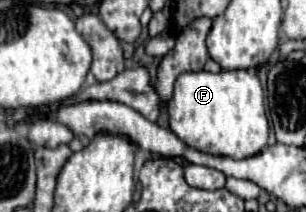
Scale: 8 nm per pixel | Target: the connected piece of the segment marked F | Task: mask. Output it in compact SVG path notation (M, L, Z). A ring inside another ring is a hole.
M222 70L218 74L212 72L186 72L180 74L174 84L174 96L168 102L170 130L188 146L230 158L248 158L258 154L268 142L268 118L264 106L264 90L256 74L248 70Z

